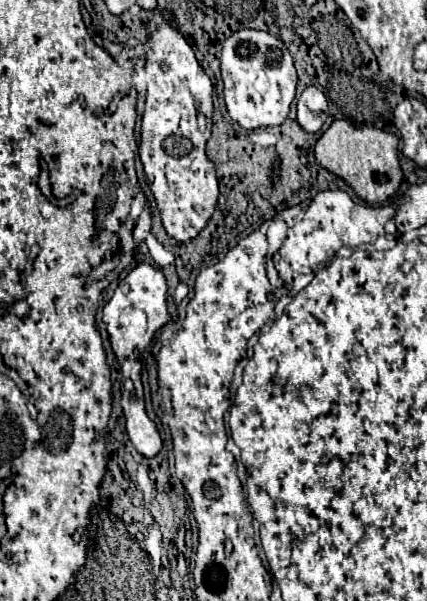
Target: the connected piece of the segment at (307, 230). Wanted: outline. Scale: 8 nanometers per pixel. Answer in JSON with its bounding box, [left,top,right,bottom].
[273,189,385,273]

